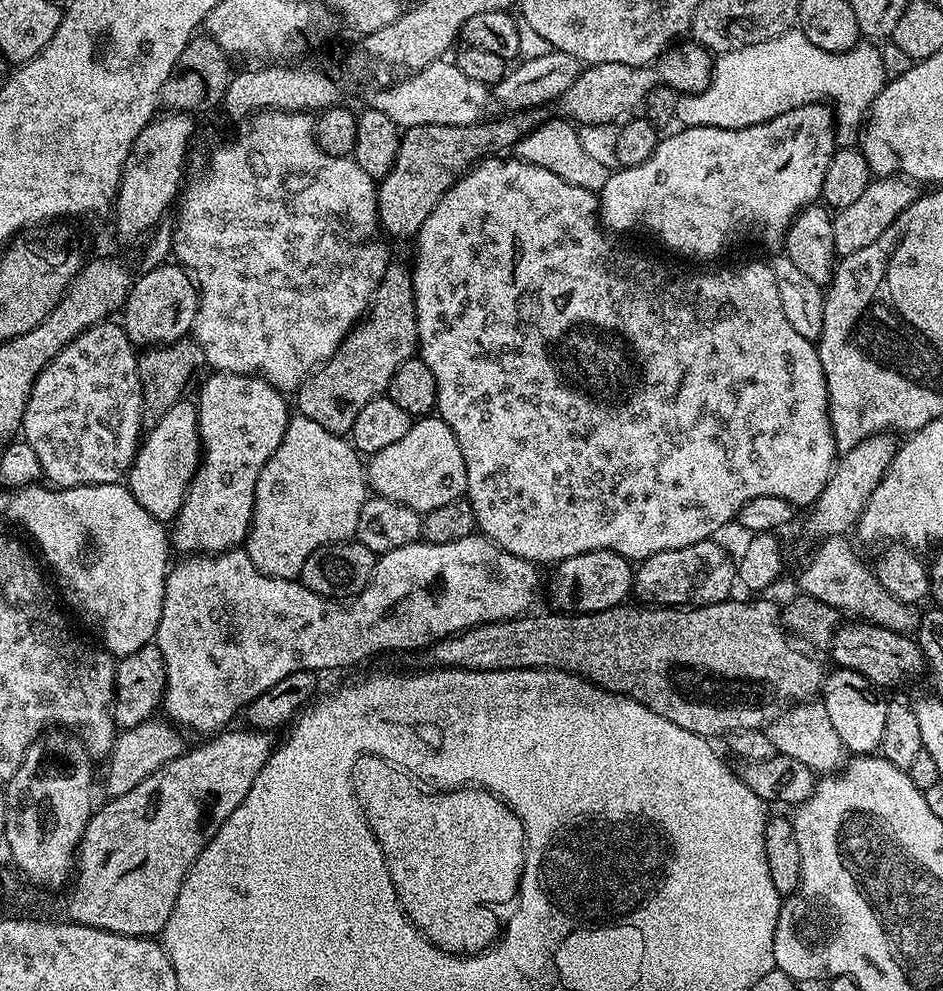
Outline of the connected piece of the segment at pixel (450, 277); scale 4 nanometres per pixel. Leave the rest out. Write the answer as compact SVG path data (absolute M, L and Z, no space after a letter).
M489 154L460 177L442 194L442 198L430 210L430 218L422 222L416 231L416 261L410 264L412 273L412 293L416 307L418 322L418 356L430 366L430 374L438 386L435 411L454 430L454 438L458 438L458 450L462 450L462 462L466 462L466 478L468 490L466 498L472 503L476 515L476 527L488 540L502 550L514 554L518 558L528 560L531 564L555 566L561 560L581 556L594 550L610 550L614 554L622 554L630 561L639 562L666 550L678 550L682 546L694 546L703 540L711 540L723 524L728 524L740 515L740 507L750 498L762 498L762 494L770 494L774 498L788 500L794 506L811 506L822 494L837 459L836 440L832 437L832 423L828 417L828 391L826 378L822 370L822 362L817 345L807 340L794 327L790 326L782 301L778 296L778 285L772 273L771 263L763 264L760 260L752 260L749 264L740 264L737 268L716 268L713 272L700 272L695 276L688 272L685 276L676 276L668 280L668 272L660 264L655 264L648 256L639 256L628 248L619 248L607 240L605 229L598 215L598 196L590 190L582 190L582 186L570 186L570 182L562 182L558 174L550 174L550 170L542 170L542 166L534 166L525 160L513 158L508 154Z

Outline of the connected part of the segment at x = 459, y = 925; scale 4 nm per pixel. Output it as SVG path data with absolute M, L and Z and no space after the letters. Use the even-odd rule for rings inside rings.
M360 756L352 764L355 803L368 822L368 829L375 834L378 846L382 846L396 898L412 925L434 946L449 954L483 952L501 935L506 909L520 891L526 847L522 822L510 805L487 788L461 786L455 790L440 790L435 793L437 796L428 797L416 789L415 783L417 781L403 768L380 756Z

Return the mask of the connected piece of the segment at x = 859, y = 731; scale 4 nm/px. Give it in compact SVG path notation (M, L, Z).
M833 667L825 675L822 685L822 699L826 714L830 714L830 723L838 730L838 738L845 749L852 754L872 754L882 742L882 730L886 726L886 706L888 700L862 674L849 668Z

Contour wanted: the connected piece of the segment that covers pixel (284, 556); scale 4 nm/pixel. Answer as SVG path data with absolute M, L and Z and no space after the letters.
M293 415L288 421L284 440L258 474L252 527L248 529L246 541L248 556L254 566L262 570L262 574L295 580L299 577L306 558L310 558L314 550L327 544L348 542L355 537L358 520L362 518L362 508L369 499L366 464L361 453L344 436L335 436L330 430L318 426L314 418Z

